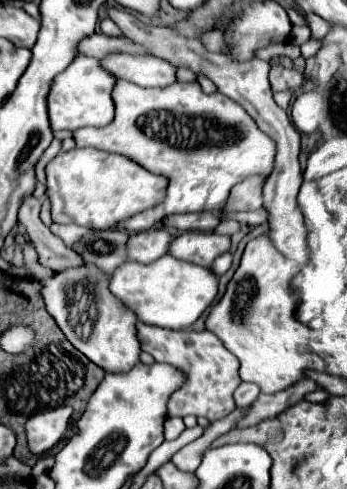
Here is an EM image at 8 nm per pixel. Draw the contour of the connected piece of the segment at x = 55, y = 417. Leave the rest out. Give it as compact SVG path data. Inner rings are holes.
M60 407L30 417L24 425L30 451L36 455L44 455L48 449L52 449L62 439L70 415L72 415L72 407Z

